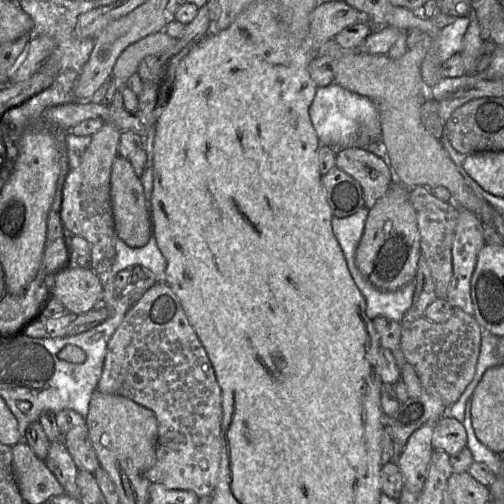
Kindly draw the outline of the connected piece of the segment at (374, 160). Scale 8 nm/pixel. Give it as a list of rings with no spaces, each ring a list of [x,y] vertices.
[[[362,148],[335,151],[336,168],[352,176],[361,186],[365,208],[371,209],[395,181],[386,159]]]

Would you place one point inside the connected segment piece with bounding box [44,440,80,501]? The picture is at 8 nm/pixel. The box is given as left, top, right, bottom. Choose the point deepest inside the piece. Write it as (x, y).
(59, 461)

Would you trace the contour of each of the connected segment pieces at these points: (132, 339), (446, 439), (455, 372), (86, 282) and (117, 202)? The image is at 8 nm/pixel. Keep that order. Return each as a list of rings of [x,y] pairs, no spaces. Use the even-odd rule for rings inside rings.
[[[157,279],[146,293],[127,312],[123,322],[108,342],[103,372],[96,390],[105,394],[123,396],[154,412],[158,421],[156,461],[153,467],[147,472],[147,478],[152,483],[162,484],[168,489],[190,490],[199,498],[211,498],[213,496],[219,479],[219,466],[221,462],[221,388],[217,382],[214,368],[209,360],[205,348],[193,327],[190,325],[178,297],[166,282]]]
[[[452,417],[439,419],[432,436],[432,446],[449,456],[459,453],[467,447],[467,432],[463,423]]]
[[[459,308],[443,323],[420,317],[402,323],[400,350],[415,369],[424,389],[439,397],[447,407],[459,400],[473,380],[481,349],[482,328],[472,315]]]
[[[74,265],[56,277],[54,299],[75,316],[85,314],[102,304],[102,278],[90,268]]]
[[[118,155],[112,165],[110,196],[117,238],[130,248],[145,246],[152,235],[151,215],[147,208],[143,184],[130,162]]]

